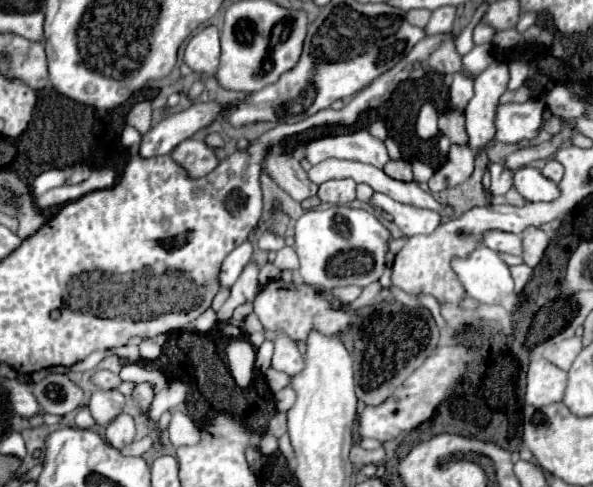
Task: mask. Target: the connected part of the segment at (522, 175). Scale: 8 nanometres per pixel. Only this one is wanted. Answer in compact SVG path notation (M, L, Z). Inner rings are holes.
M523 166L513 174L513 186L517 186L517 192L529 202L551 202L559 196L557 184L531 166Z

